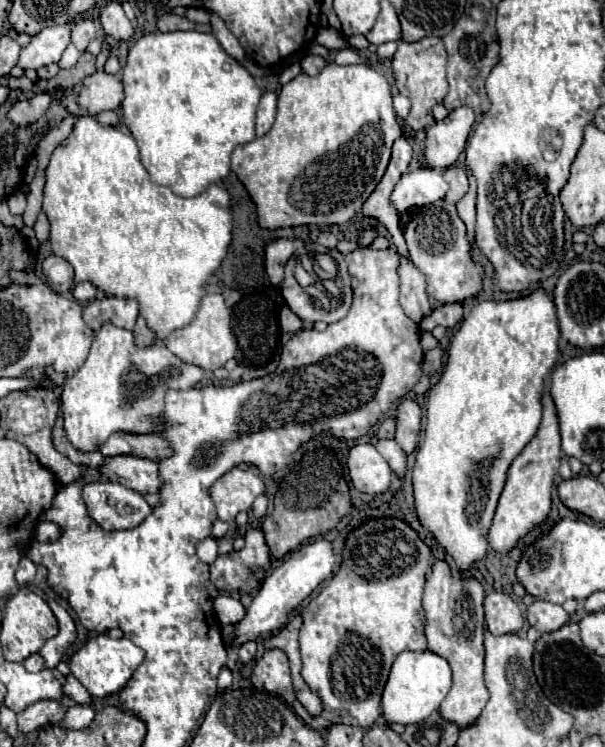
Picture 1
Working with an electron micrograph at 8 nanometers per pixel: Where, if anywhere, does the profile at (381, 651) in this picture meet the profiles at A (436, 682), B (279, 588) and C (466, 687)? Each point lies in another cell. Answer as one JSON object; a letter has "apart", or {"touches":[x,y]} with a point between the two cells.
{"A":{"touches":[389,673]},"B":{"touches":[311,595]},"C":{"touches":[423,607]}}

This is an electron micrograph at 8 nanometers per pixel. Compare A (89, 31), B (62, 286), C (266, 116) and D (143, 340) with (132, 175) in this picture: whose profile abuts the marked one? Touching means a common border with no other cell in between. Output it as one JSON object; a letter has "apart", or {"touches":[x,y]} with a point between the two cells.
{"A":"apart","B":{"touches":[68,263]},"C":"apart","D":{"touches":[149,327]}}

